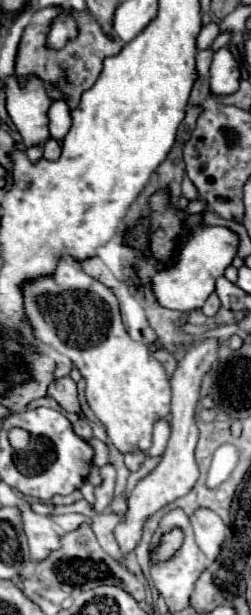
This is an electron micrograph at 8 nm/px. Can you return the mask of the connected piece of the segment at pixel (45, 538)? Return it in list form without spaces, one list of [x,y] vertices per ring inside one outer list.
[[[27,502],[19,504],[25,524],[25,534],[29,540],[29,552],[33,562],[45,560],[53,550],[61,548],[61,534],[55,530],[55,524],[49,520],[49,516],[35,514]]]

